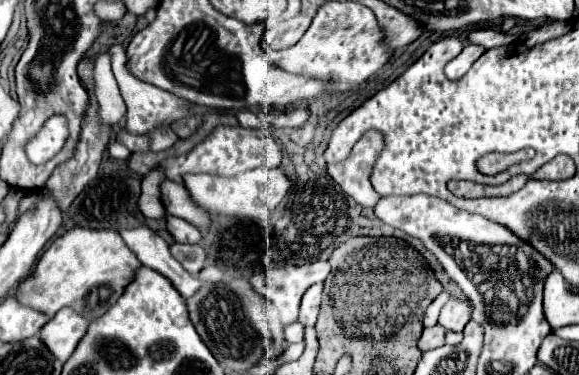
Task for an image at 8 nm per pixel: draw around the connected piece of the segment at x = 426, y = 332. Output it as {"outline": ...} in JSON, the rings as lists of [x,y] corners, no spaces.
{"outline":[[[439,325],[423,329],[423,335],[421,335],[419,345],[417,345],[423,353],[431,351],[435,347],[441,347],[441,345],[445,345],[445,329],[441,329]]]}

